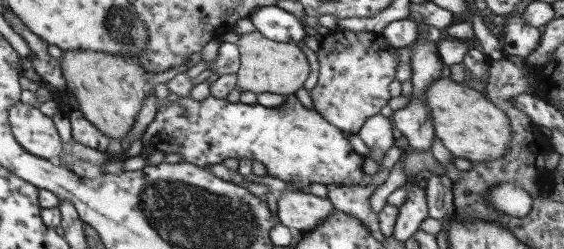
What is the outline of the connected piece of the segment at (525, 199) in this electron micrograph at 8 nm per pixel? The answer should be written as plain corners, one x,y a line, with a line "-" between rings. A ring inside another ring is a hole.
500,184
488,192
488,203
500,214
520,218
530,212
530,196
514,184

